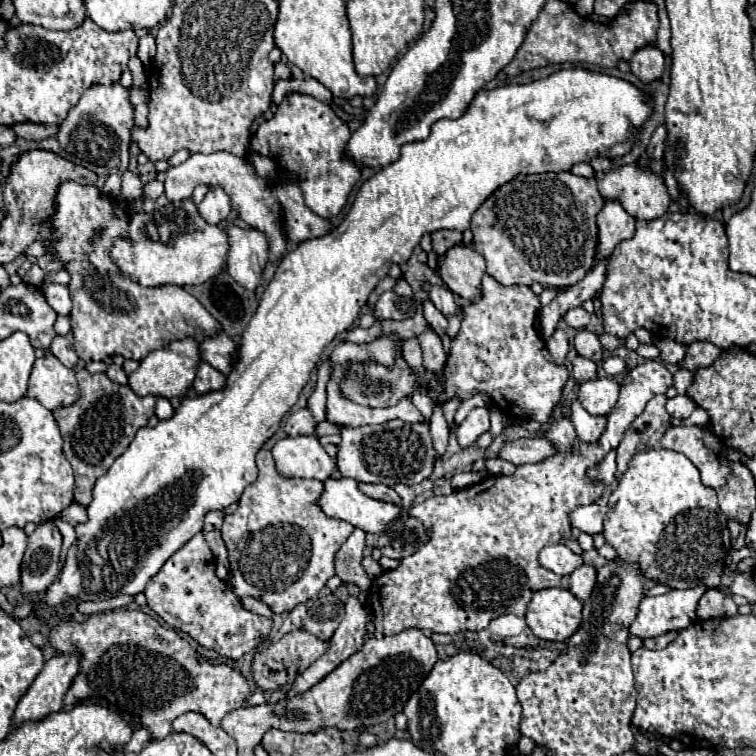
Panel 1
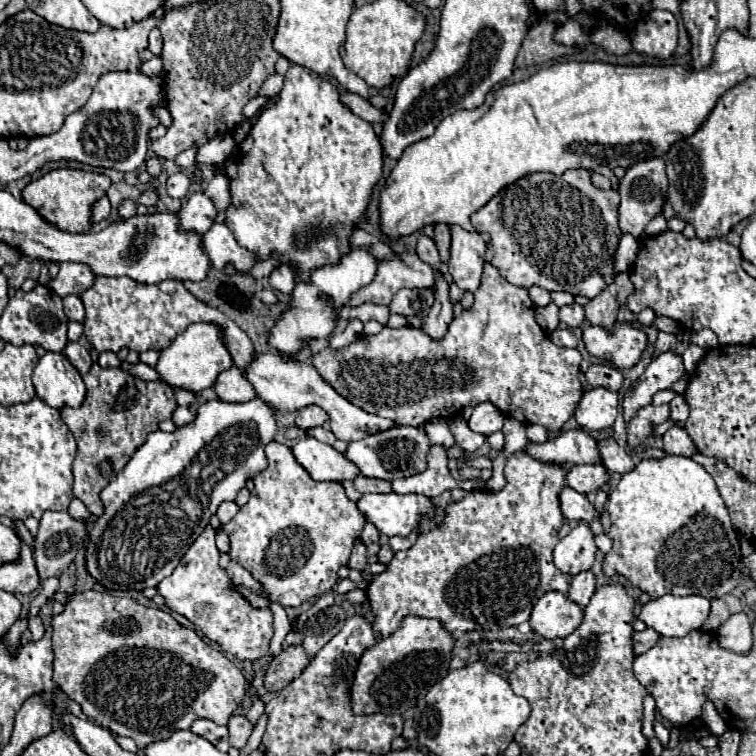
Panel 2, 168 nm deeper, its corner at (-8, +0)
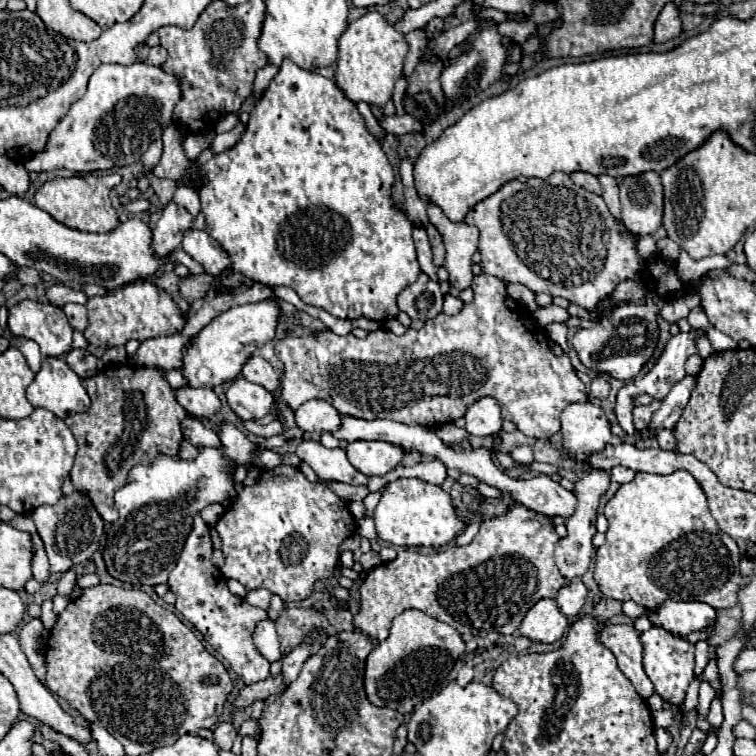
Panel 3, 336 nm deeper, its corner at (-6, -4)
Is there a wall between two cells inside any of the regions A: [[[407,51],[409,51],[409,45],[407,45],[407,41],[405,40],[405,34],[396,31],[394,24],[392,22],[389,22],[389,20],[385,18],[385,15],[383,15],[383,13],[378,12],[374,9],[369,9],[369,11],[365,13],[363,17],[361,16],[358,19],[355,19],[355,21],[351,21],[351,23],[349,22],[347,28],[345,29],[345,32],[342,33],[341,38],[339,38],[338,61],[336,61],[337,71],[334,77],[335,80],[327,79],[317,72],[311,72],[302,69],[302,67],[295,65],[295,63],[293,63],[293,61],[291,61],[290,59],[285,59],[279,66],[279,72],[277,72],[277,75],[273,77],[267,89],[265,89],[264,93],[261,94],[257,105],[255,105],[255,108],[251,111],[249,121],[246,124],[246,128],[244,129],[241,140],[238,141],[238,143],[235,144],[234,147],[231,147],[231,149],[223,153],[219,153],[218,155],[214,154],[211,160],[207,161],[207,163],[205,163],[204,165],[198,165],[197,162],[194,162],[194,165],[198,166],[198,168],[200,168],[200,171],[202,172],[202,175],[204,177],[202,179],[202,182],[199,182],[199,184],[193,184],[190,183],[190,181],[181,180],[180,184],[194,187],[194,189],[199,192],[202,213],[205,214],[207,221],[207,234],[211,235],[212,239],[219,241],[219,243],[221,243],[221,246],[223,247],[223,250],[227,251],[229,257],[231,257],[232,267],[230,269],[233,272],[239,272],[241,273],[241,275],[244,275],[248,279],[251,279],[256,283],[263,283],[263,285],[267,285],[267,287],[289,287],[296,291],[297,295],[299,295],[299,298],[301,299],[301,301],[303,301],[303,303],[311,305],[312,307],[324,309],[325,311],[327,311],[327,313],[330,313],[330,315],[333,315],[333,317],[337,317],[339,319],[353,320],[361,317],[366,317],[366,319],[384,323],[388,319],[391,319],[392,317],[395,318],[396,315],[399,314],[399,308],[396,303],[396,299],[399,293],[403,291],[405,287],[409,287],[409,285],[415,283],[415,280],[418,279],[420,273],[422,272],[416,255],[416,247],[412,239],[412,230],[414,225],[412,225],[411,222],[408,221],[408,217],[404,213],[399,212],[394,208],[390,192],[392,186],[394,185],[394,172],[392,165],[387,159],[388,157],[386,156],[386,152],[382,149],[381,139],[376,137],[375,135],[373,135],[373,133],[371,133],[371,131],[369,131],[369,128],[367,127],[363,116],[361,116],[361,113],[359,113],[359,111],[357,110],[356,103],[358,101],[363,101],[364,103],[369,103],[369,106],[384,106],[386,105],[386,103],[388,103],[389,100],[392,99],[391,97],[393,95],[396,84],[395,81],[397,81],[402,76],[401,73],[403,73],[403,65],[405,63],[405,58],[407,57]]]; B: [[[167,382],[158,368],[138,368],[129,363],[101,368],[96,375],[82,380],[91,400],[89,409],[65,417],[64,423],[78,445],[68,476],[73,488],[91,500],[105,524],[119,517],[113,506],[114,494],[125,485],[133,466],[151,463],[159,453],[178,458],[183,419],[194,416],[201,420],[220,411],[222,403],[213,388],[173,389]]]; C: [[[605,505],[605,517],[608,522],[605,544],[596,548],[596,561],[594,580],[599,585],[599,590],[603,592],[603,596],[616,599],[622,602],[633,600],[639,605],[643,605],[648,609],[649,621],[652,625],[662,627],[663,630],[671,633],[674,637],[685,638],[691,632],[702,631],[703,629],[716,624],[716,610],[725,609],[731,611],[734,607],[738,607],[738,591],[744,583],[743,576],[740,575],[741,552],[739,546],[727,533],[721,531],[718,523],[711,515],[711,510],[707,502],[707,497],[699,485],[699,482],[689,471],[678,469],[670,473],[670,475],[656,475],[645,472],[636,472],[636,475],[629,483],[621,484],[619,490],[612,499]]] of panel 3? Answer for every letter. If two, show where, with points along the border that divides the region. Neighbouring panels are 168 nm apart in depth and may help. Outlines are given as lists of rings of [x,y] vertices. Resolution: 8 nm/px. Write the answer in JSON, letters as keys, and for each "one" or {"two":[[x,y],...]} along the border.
{"A":{"two":[[334,80],[338,88],[355,103]]},"B":{"two":[[174,389],[174,399],[188,415]]},"C":{"two":[[716,609],[709,603],[701,600],[673,600],[667,598],[655,608],[648,610]]}}

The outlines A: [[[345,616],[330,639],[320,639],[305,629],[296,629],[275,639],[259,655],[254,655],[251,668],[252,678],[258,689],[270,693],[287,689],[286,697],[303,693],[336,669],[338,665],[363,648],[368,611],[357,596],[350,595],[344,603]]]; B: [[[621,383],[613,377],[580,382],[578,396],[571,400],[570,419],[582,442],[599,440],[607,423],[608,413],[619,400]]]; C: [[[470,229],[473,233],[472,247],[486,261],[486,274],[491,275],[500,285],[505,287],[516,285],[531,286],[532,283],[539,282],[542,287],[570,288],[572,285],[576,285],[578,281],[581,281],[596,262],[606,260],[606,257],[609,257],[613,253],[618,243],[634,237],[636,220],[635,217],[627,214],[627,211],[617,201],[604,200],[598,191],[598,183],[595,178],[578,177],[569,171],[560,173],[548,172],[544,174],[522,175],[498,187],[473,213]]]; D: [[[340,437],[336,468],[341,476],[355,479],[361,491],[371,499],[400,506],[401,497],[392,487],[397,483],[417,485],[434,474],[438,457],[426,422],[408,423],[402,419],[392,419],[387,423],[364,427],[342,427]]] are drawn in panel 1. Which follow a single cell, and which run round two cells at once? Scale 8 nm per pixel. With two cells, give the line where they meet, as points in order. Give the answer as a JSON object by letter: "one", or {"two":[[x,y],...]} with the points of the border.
{"A":{"two":[[330,639],[326,651],[305,668],[287,688]]},"B":{"two":[[578,397],[578,401],[591,414],[605,416]]},"C":{"two":[[605,200],[595,217],[597,242],[594,248],[594,259],[596,261]]},"D":{"two":[[359,484],[361,482],[381,483],[387,484],[391,488]]}}

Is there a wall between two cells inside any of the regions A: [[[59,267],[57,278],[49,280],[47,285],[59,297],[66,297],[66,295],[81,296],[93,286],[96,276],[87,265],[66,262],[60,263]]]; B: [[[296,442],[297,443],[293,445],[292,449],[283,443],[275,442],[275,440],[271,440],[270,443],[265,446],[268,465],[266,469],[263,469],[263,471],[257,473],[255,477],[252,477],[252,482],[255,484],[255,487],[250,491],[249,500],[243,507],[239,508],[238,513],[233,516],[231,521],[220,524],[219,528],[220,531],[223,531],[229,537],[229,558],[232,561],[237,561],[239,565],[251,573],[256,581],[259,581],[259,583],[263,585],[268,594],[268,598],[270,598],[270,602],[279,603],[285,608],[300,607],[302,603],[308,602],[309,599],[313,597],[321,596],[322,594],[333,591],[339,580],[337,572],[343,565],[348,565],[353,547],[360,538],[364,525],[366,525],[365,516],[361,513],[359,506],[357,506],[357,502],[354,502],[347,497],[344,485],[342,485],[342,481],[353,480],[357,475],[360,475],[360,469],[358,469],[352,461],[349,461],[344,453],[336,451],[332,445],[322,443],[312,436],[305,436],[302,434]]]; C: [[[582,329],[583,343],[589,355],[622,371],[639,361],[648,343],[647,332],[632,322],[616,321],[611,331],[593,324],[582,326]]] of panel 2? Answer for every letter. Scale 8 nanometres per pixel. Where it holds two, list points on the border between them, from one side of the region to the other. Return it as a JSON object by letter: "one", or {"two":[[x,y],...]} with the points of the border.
{"A":"one","B":{"two":[[292,449],[291,452],[294,458],[315,480],[341,482]]},"C":"one"}

